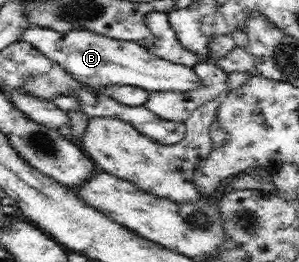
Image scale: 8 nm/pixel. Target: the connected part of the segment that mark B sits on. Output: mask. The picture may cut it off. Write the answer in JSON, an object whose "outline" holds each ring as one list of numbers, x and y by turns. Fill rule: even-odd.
{"outline":[[30,26,21,33,19,42,31,44,51,61,59,63,75,80,90,85,91,88,132,85,148,92,190,92,200,86,200,79,193,72,193,68,157,57,135,41,112,38,88,29,73,28,68,32,57,32,45,26]]}

